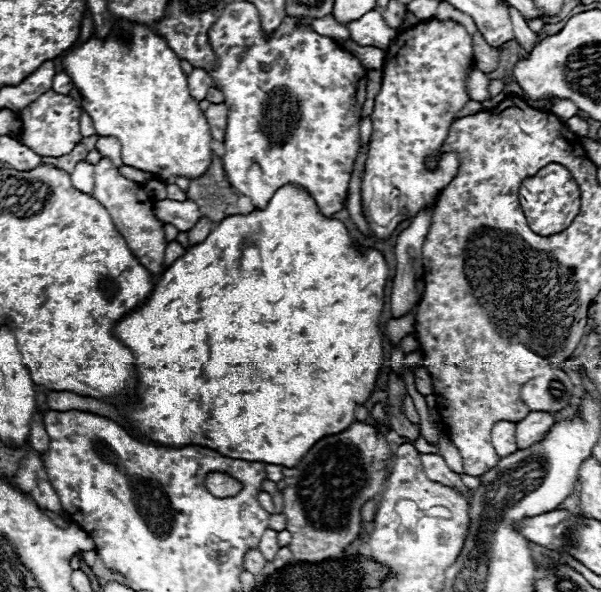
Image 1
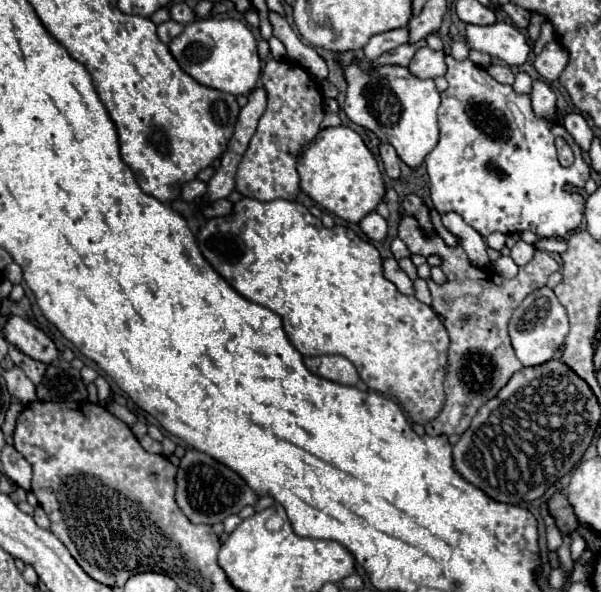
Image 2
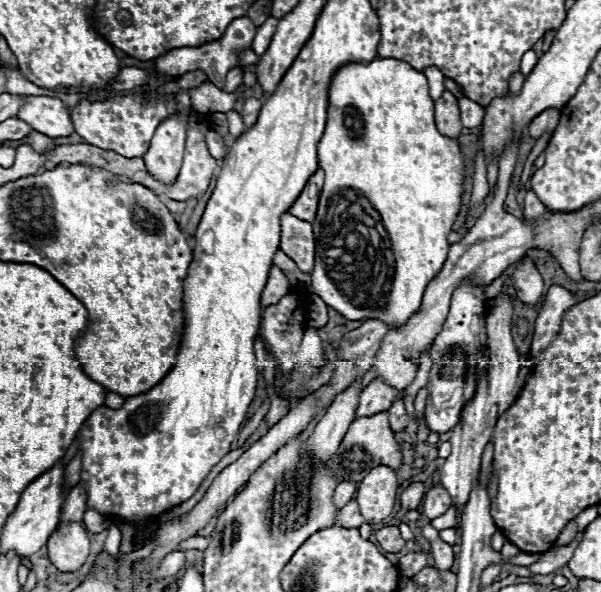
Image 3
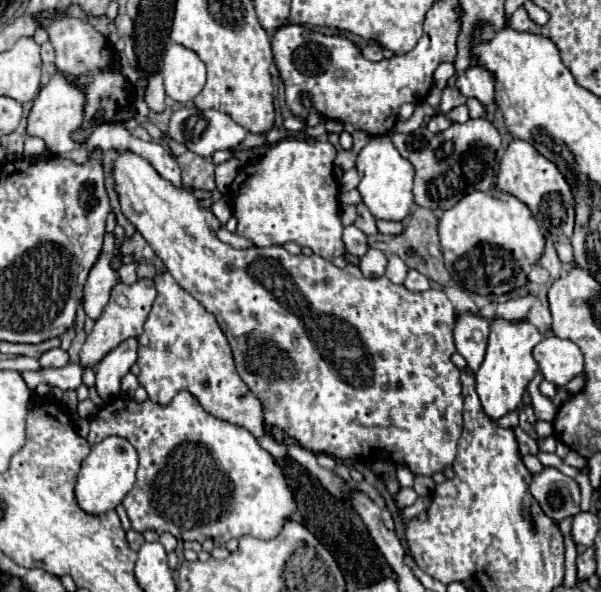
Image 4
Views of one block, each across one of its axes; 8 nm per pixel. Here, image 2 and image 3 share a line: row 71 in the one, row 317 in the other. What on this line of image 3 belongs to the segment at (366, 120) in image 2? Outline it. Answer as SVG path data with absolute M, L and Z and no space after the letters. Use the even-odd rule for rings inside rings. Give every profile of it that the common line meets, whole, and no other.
M376 58L372 62L350 62L336 70L330 80L328 88L328 120L322 140L318 142L318 166L324 170L324 186L320 192L318 212L312 222L316 234L316 260L312 268L312 288L314 294L320 296L330 308L338 310L348 320L362 320L362 318L376 318L392 328L400 328L408 322L408 318L420 310L422 294L428 282L440 272L446 254L448 254L448 240L446 236L452 232L452 224L456 220L460 198L462 198L462 184L464 184L464 156L460 154L460 146L456 140L442 136L434 124L434 102L428 94L428 80L422 72L414 70L408 62L394 60L394 58Z

